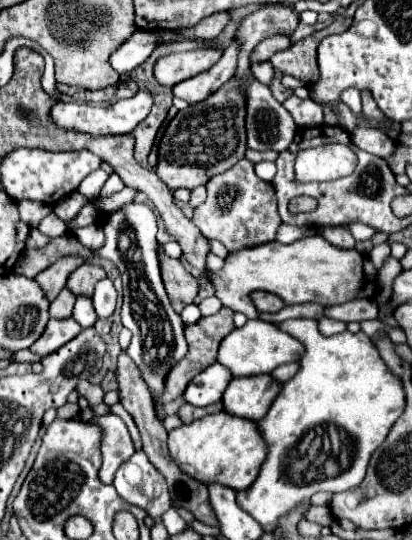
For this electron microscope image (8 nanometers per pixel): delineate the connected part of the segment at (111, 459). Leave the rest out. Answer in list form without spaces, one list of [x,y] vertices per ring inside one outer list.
[[[96,415],[88,423],[100,427],[102,431],[102,467],[100,467],[100,481],[112,483],[116,469],[134,453],[134,443],[124,421],[118,415]]]

